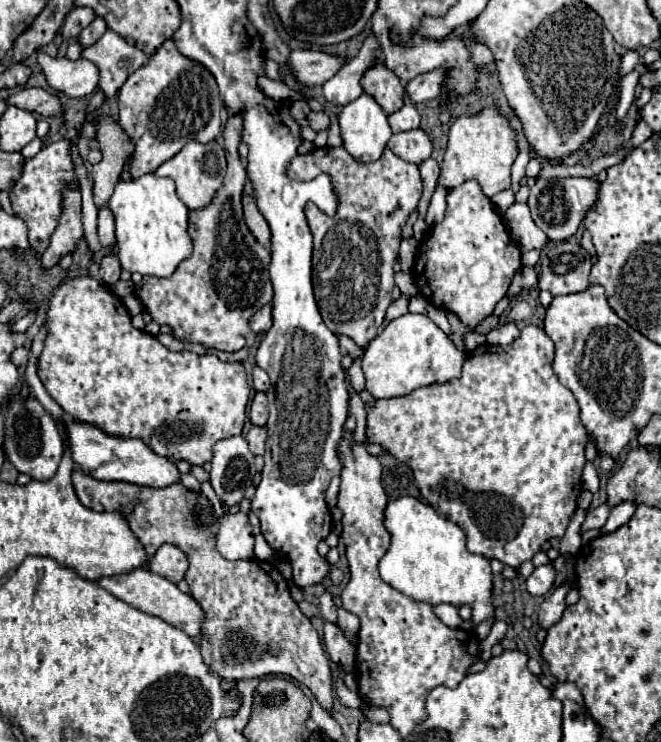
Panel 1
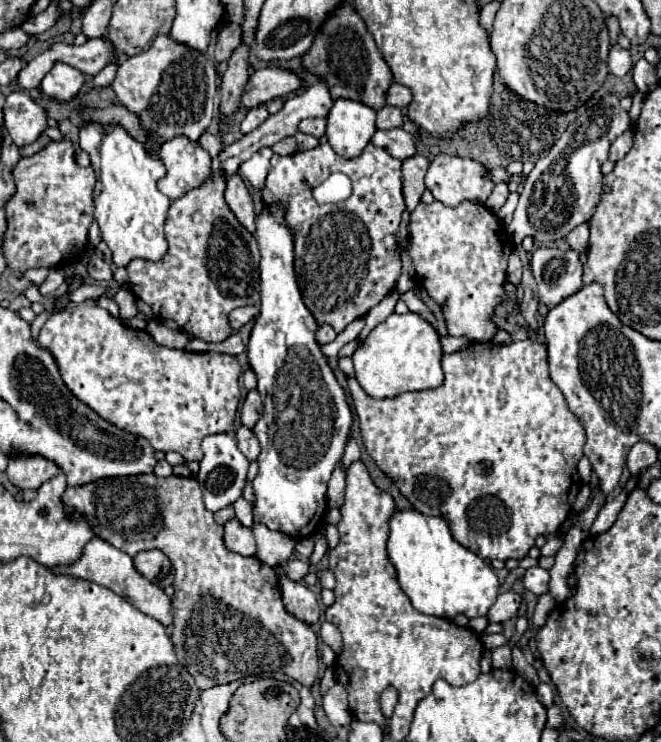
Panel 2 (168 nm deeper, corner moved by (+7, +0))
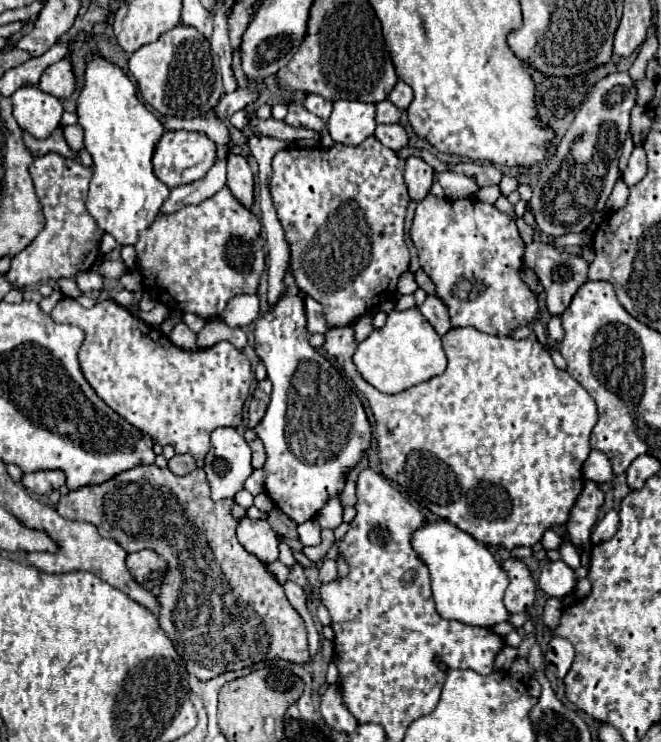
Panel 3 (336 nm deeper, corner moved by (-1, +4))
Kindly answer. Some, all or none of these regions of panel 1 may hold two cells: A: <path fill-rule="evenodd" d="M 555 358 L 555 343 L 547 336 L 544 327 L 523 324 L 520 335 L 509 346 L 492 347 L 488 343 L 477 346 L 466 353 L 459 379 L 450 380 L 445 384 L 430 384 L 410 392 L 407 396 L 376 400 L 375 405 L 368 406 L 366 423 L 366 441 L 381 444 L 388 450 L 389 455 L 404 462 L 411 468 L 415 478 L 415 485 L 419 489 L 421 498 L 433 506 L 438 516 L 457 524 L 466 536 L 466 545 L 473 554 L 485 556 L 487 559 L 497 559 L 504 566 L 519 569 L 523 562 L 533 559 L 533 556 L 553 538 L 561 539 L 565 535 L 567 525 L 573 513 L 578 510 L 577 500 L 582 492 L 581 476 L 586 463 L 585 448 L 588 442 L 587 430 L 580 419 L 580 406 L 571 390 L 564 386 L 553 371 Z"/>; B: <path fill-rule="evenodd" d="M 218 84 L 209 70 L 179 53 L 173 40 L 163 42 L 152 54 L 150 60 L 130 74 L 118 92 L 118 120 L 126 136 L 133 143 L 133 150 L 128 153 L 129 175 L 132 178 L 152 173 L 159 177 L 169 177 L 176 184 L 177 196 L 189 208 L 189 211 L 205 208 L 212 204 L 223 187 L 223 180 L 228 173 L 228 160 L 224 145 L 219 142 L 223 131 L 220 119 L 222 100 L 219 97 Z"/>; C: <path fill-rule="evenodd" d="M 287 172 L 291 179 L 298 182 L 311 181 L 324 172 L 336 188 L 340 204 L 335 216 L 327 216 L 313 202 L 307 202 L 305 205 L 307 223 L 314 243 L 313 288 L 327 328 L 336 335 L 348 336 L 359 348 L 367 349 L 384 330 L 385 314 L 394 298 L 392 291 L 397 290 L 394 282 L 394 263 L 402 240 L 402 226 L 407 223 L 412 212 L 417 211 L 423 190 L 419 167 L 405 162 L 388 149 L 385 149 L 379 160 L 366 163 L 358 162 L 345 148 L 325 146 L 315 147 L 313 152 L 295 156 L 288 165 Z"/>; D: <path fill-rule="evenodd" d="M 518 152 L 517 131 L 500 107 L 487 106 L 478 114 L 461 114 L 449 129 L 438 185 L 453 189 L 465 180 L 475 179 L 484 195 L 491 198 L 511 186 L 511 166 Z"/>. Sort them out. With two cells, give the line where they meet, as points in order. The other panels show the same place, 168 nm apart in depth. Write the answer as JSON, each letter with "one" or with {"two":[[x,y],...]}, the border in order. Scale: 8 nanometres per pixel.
{"A":"one","B":{"two":[[218,140],[201,143],[191,139],[152,173]]},"C":"one","D":"one"}

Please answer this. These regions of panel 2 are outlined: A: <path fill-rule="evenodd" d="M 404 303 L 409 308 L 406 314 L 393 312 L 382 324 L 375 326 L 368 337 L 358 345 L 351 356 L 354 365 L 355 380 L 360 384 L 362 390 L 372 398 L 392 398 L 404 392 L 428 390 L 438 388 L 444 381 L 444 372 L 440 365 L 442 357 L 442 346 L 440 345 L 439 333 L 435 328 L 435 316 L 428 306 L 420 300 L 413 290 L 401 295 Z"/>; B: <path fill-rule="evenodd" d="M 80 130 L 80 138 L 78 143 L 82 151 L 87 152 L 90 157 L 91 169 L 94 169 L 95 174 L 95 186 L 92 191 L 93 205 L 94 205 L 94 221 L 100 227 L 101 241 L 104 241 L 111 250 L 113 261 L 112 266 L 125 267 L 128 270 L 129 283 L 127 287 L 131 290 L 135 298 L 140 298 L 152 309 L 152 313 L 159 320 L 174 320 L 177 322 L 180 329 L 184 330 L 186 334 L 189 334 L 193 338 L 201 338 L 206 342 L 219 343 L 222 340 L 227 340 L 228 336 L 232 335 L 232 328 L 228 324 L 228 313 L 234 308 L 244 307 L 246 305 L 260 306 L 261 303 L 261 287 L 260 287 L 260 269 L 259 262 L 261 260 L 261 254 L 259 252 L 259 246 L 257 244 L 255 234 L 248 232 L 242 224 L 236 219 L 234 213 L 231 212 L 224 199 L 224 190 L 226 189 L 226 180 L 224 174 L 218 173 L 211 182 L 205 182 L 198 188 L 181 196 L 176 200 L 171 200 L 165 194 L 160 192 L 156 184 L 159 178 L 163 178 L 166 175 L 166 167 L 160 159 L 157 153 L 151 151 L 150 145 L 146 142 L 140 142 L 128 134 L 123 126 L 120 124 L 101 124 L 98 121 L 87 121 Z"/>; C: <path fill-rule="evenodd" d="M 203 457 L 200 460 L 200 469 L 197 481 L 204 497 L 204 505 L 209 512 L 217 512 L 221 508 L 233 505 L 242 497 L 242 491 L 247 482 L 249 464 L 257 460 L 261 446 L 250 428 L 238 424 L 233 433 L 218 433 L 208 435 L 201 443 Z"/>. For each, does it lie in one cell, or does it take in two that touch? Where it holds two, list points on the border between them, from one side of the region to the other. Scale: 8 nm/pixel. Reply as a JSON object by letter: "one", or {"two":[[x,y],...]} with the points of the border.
{"A":{"two":[[409,311],[417,313],[434,325]]},"B":{"two":[[171,201],[163,224],[167,242],[163,256],[156,261],[133,258],[124,266]]},"C":{"two":[[234,432],[237,447],[250,462]]}}

